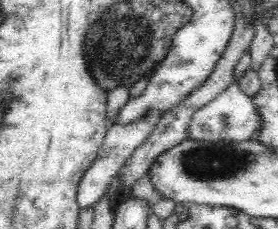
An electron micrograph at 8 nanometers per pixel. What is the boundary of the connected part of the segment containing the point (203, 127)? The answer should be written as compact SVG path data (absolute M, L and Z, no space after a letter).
M233 82L190 116L188 124L188 139L206 140L206 141L228 141L240 142L255 137L256 130L262 128L262 117L252 101L252 97L244 94L242 89Z

